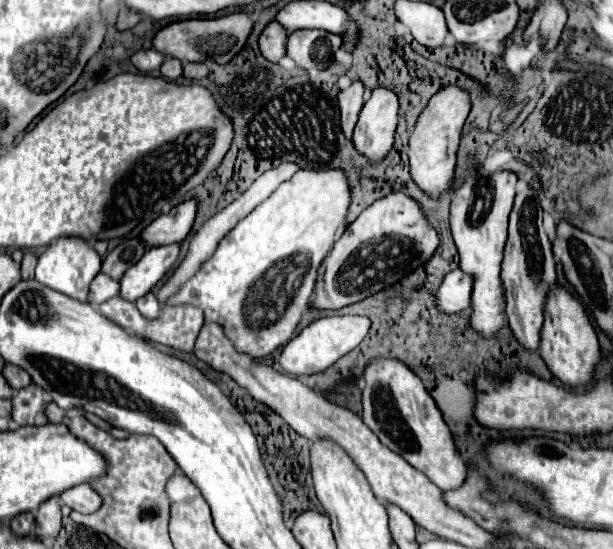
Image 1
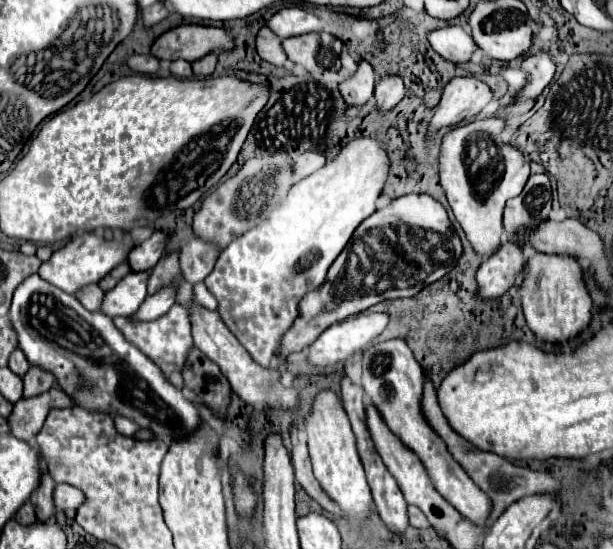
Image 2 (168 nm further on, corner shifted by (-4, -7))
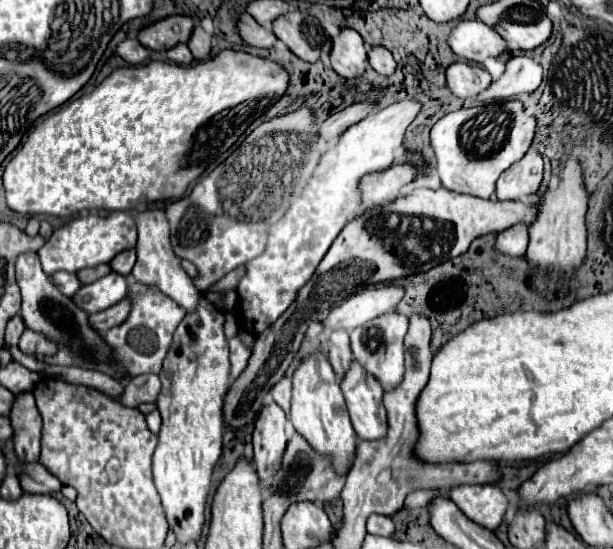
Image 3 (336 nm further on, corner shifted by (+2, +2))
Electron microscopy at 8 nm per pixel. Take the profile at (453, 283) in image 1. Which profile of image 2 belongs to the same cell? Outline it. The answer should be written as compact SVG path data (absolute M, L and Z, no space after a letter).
M504 242L502 248L488 260L484 260L476 272L476 298L494 300L514 286L516 274L524 264L524 254L518 246Z

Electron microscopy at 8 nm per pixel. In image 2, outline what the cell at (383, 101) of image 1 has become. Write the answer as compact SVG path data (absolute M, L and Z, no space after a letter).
M386 76L378 82L374 90L374 100L376 100L376 110L378 112L390 112L394 106L398 106L404 98L406 90L404 84L398 76Z

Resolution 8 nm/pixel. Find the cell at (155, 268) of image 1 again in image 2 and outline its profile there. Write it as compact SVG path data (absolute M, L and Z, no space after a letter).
M150 270L132 272L124 276L112 290L106 292L102 302L102 312L108 316L132 316L146 298L146 284Z

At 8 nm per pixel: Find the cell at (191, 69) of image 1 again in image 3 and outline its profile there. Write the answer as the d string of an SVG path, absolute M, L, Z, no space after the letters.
M196 25L192 31L192 37L188 41L188 47L190 47L194 59L206 59L210 55L210 47L212 47L212 35L206 33L200 25Z

